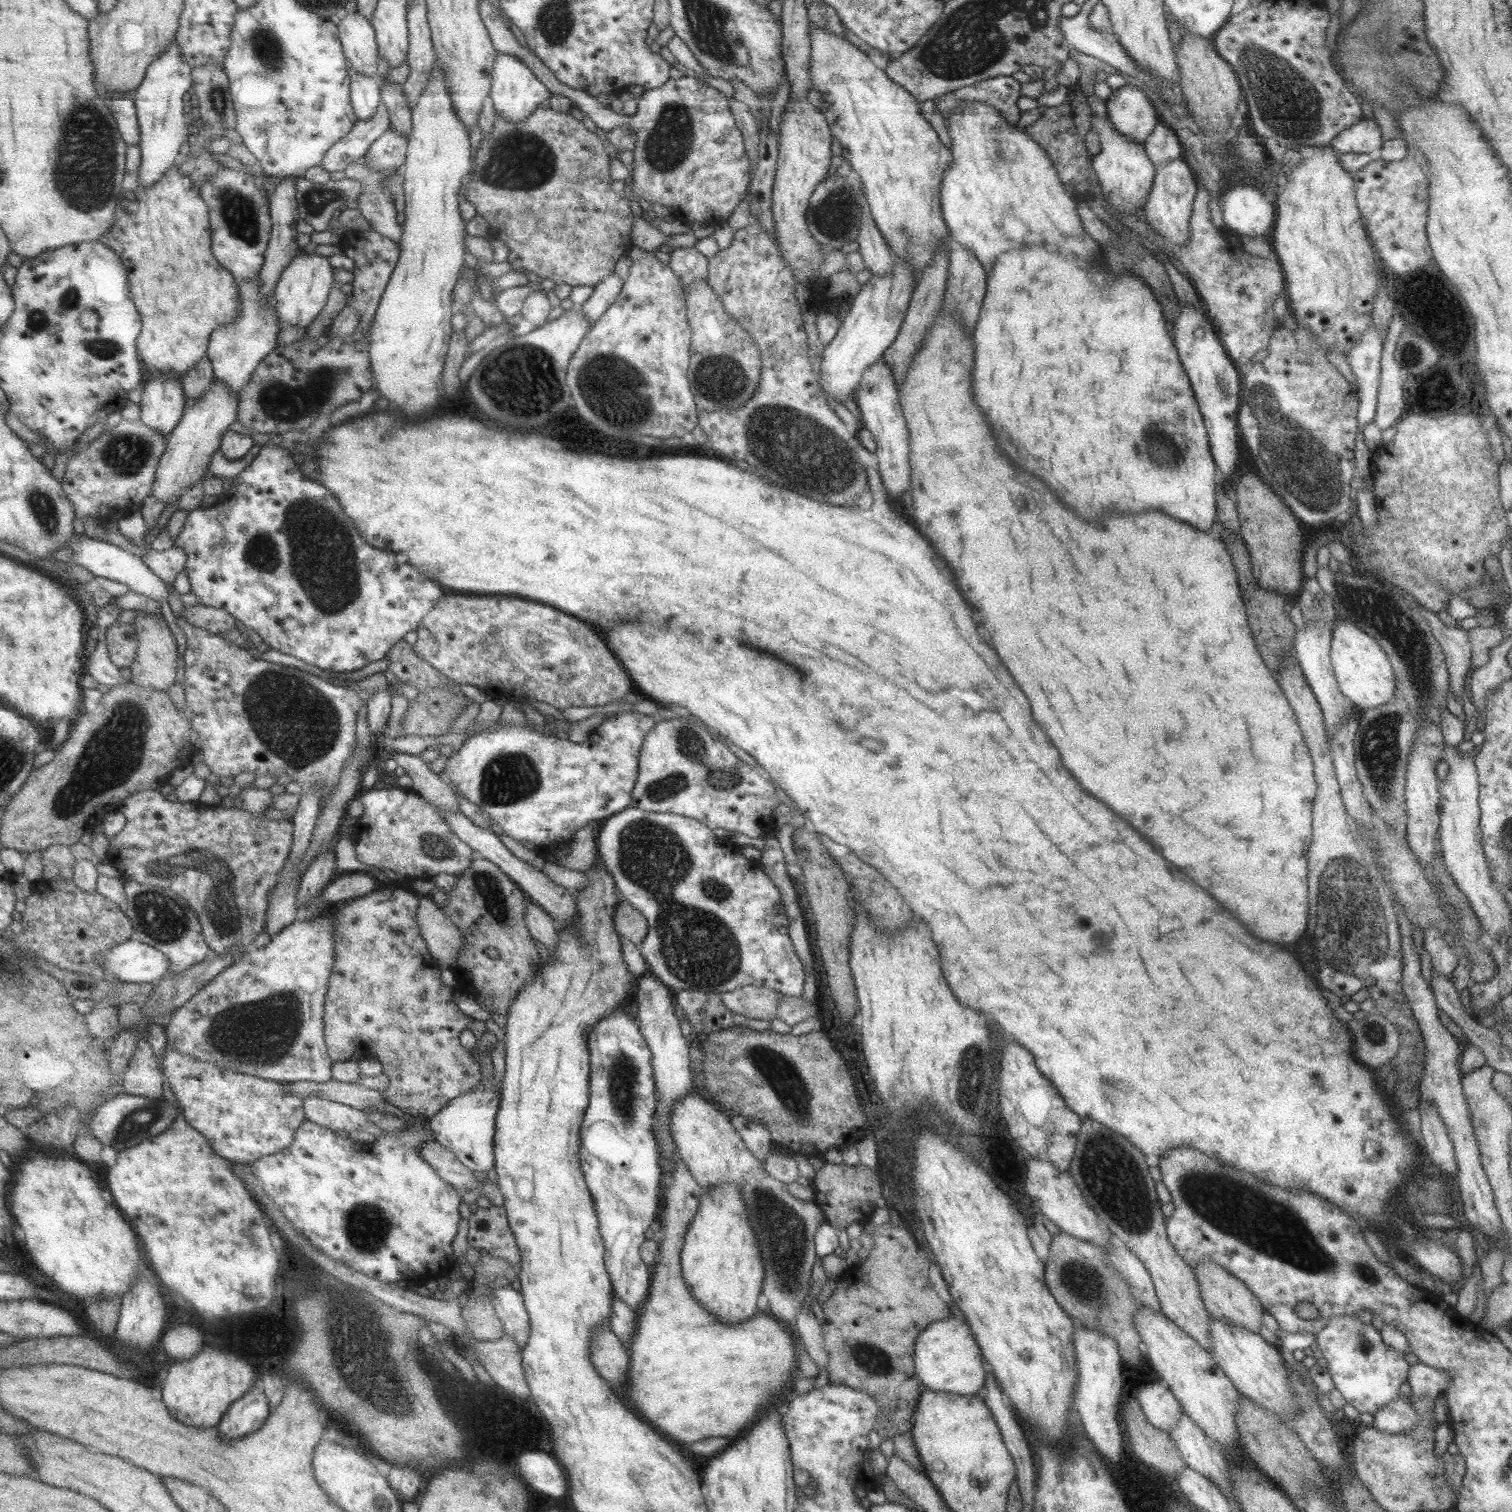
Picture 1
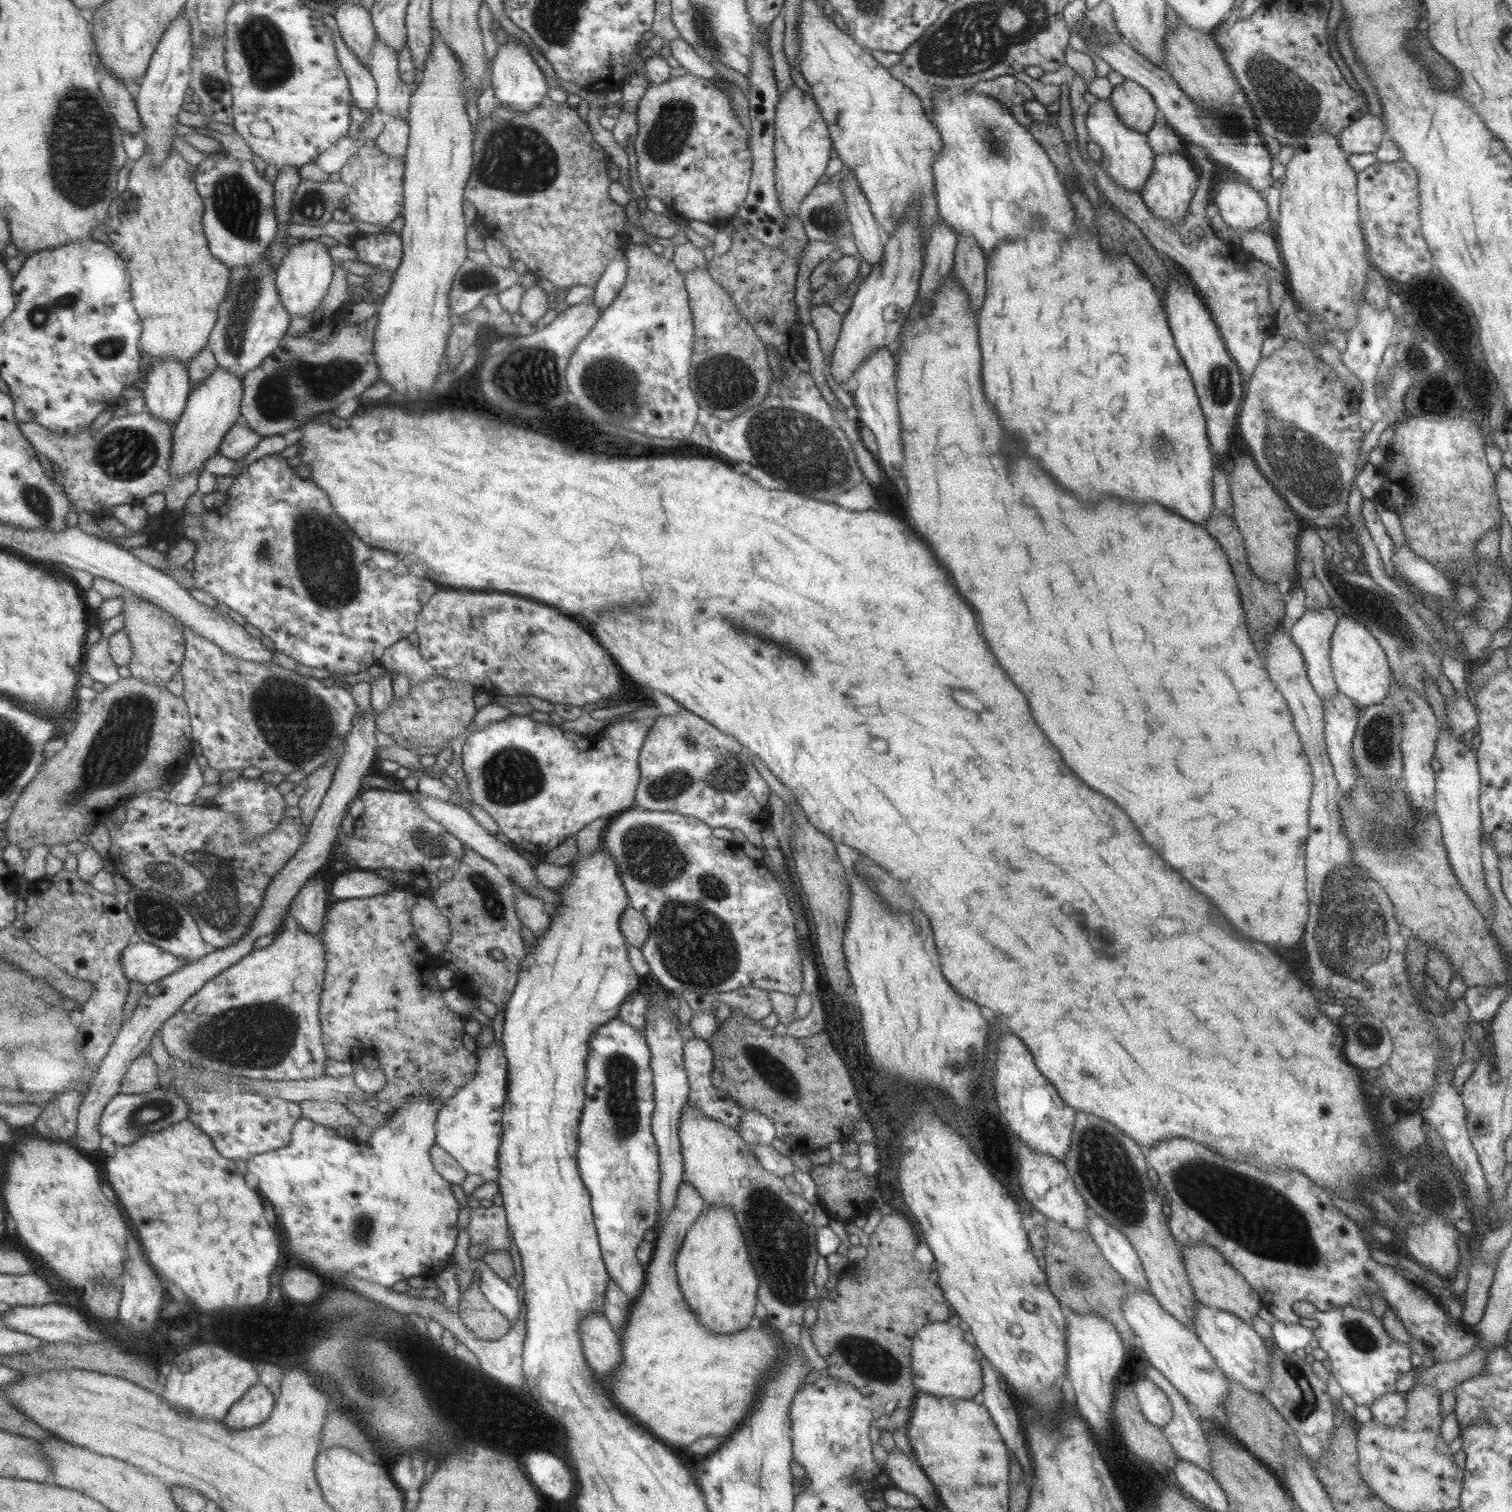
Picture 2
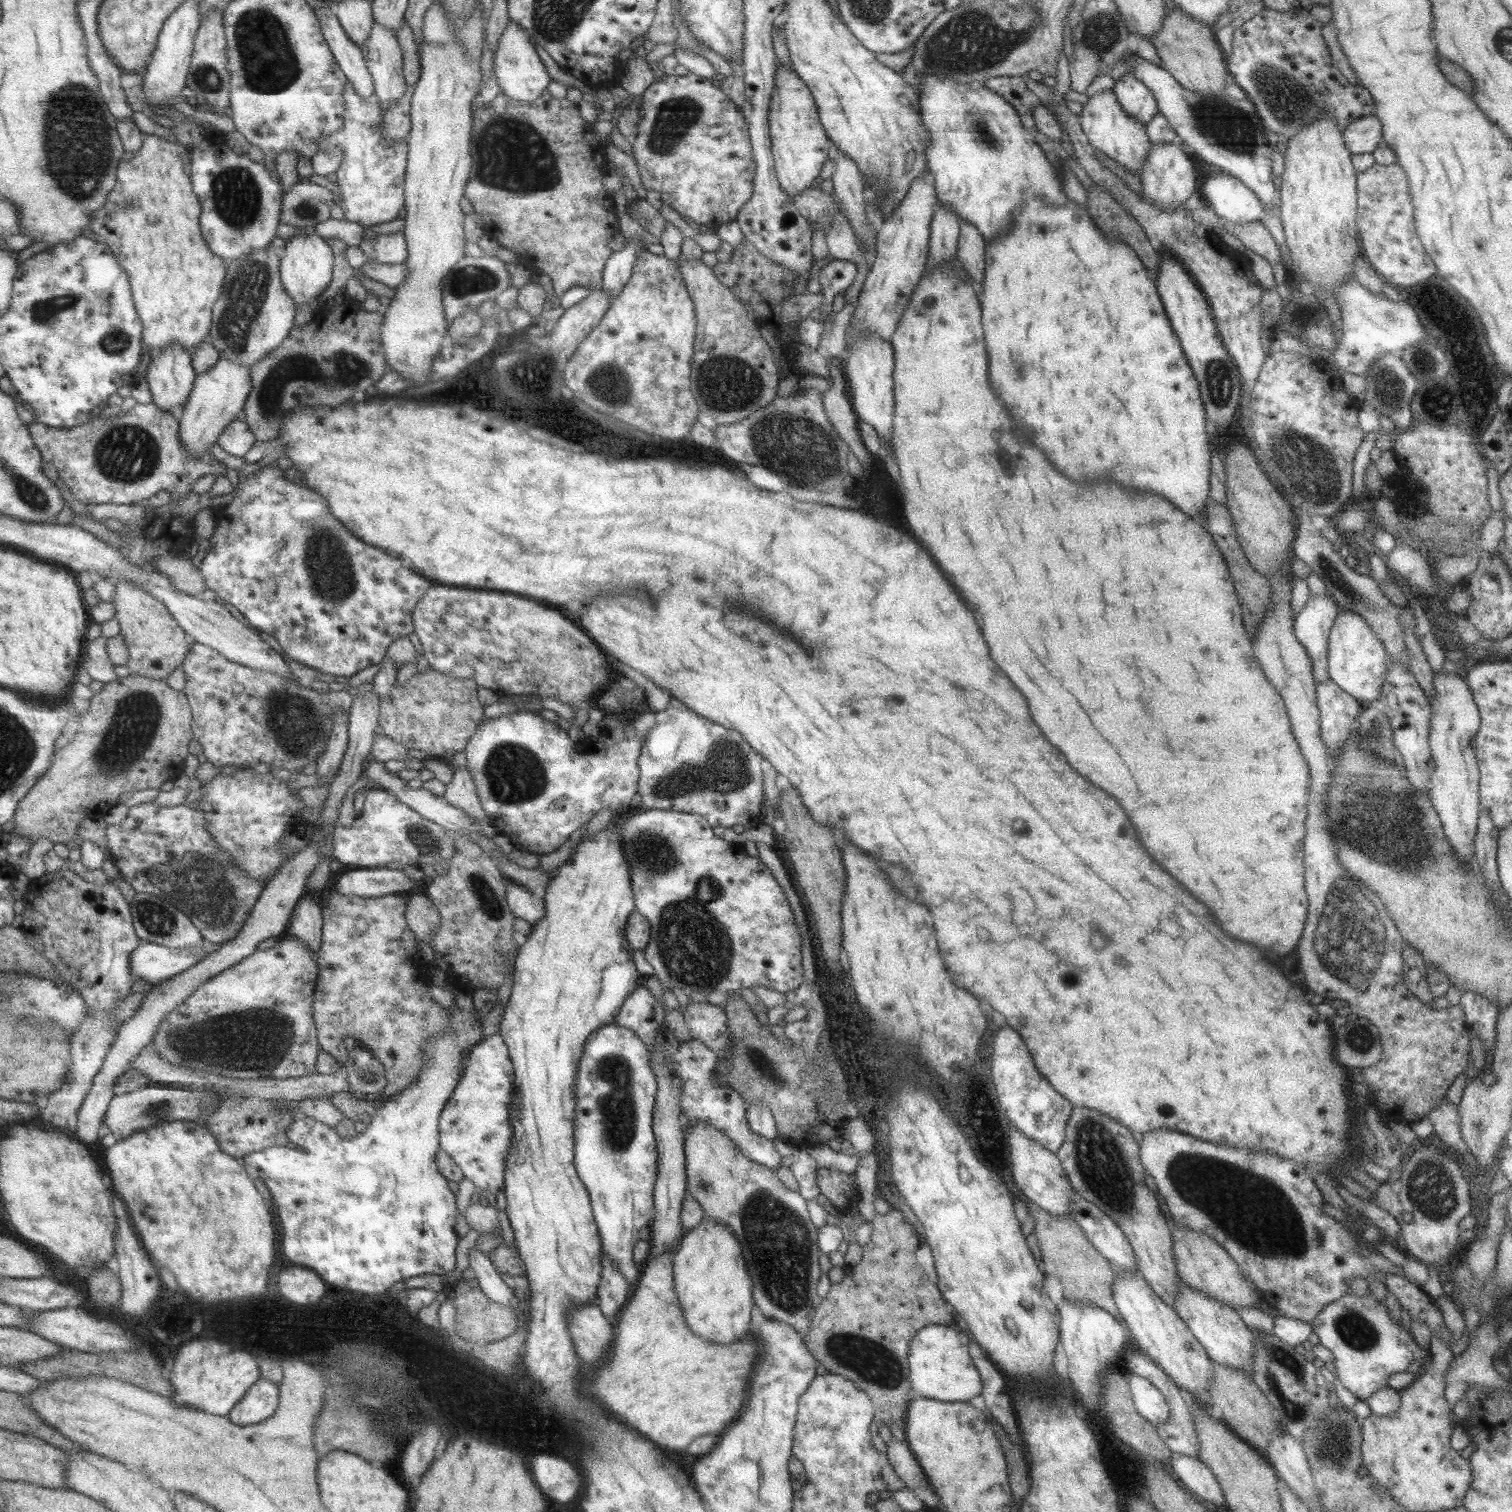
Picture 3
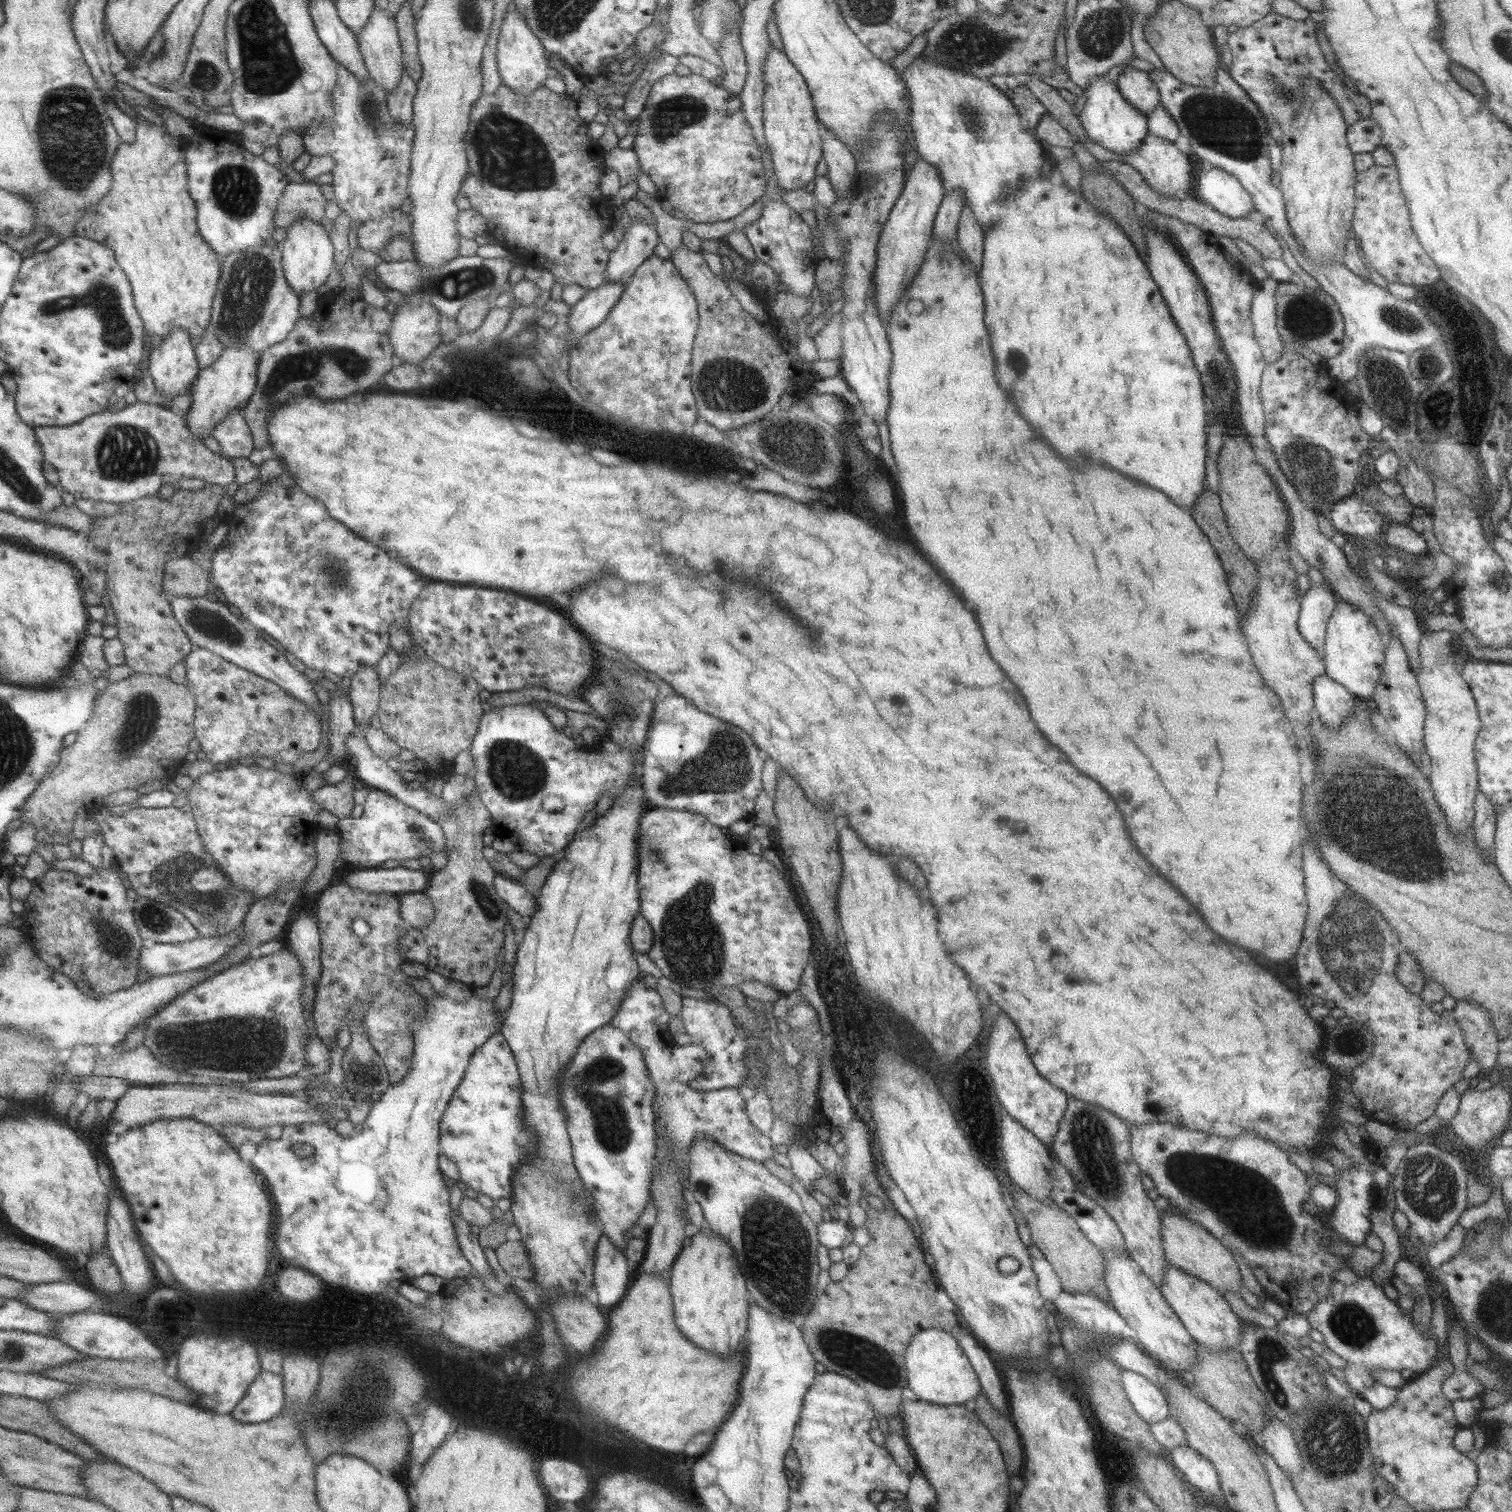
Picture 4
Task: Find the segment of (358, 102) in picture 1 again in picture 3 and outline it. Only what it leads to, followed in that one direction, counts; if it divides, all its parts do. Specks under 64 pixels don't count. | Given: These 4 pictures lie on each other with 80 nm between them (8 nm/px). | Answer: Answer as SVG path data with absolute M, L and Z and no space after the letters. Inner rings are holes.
M323 7L313 12L321 25L325 42L346 77L347 83L351 83L355 94L361 98L369 98L374 94L374 86L361 48L347 38L335 17L333 8Z

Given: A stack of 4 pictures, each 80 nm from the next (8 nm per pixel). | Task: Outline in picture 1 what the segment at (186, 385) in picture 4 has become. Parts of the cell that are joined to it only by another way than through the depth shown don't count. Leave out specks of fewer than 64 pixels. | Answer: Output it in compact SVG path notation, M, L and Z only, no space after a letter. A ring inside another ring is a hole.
M155 374L143 385L140 420L167 438L182 422L187 408L182 378Z

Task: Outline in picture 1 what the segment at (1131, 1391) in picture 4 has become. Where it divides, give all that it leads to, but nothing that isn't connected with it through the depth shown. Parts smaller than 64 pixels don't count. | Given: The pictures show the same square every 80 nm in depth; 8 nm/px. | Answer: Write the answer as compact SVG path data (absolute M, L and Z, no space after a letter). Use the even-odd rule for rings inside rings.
M1151 1382L1137 1390L1139 1407L1151 1426L1169 1433L1179 1423L1181 1406L1161 1382Z

